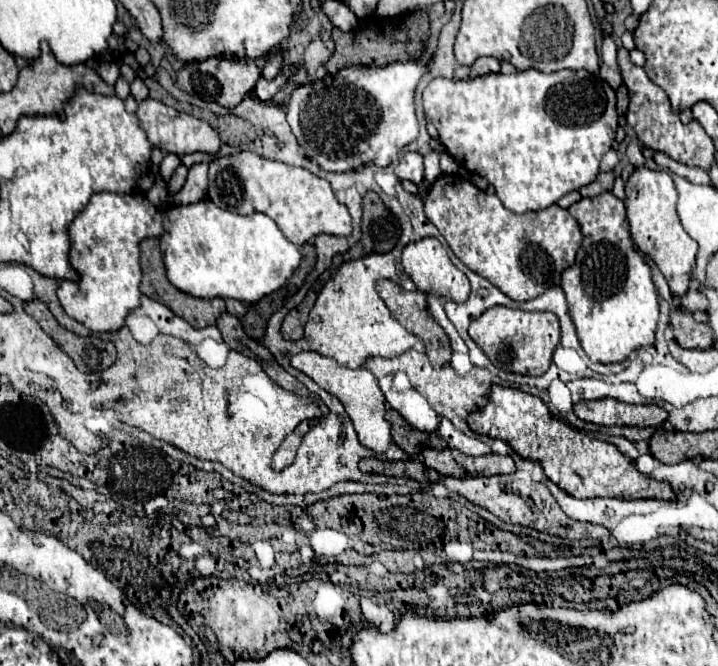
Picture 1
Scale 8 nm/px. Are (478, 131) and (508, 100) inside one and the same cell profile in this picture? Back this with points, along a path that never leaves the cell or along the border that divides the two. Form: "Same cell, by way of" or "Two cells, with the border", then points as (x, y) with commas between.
Same cell, by way of (478, 130), (503, 112)

